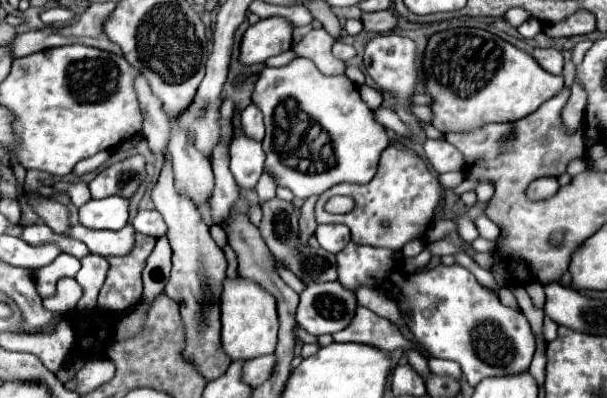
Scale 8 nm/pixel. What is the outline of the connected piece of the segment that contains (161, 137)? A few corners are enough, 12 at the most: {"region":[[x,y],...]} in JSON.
{"region":[[143,75],[135,89],[145,117],[143,137],[153,153],[167,151],[169,125]]}

